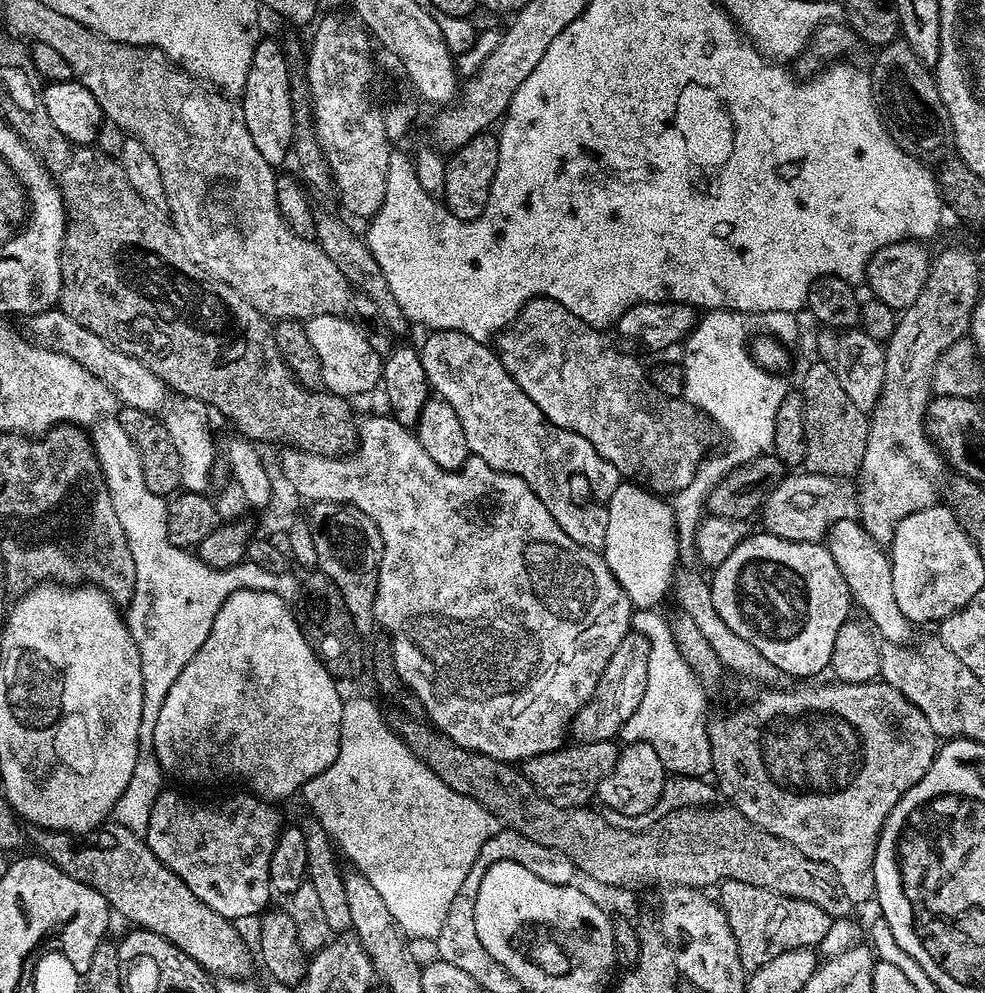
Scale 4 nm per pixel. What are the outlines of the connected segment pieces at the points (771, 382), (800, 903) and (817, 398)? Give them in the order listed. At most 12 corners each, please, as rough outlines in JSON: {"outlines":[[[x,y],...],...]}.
{"outlines":[[[709,309],[682,346],[683,399],[731,442],[680,508],[703,513],[724,475],[771,451],[788,386],[754,361],[792,314]],[[721,880],[718,903],[746,970],[818,946],[814,902]],[[814,362],[800,386],[805,469],[855,477],[869,417],[833,370]]]}

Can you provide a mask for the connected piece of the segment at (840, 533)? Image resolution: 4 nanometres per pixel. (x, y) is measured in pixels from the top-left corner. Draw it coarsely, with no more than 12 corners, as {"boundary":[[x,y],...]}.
{"boundary":[[857,519],[831,525],[828,549],[879,637],[909,643],[887,553]]}

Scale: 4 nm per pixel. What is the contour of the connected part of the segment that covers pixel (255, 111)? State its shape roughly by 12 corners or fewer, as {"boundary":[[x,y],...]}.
{"boundary":[[257,39],[242,93],[258,154],[292,151],[292,73],[283,43]]}

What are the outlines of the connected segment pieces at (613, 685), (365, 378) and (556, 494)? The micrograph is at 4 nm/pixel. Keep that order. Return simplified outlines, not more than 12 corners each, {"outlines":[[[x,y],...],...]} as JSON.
{"outlines":[[[630,630],[575,715],[577,743],[615,739],[646,692],[649,640]],[[344,316],[307,321],[324,388],[381,383],[382,358]],[[482,340],[419,349],[471,455],[526,481],[574,542],[603,549],[620,471],[553,426]]]}

